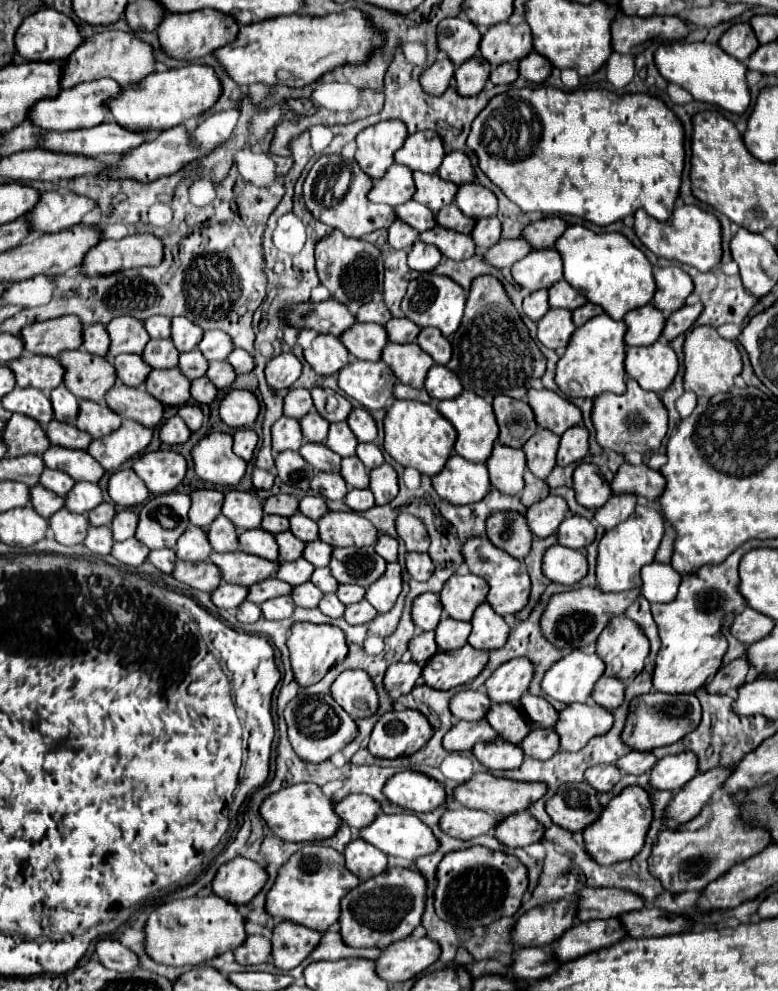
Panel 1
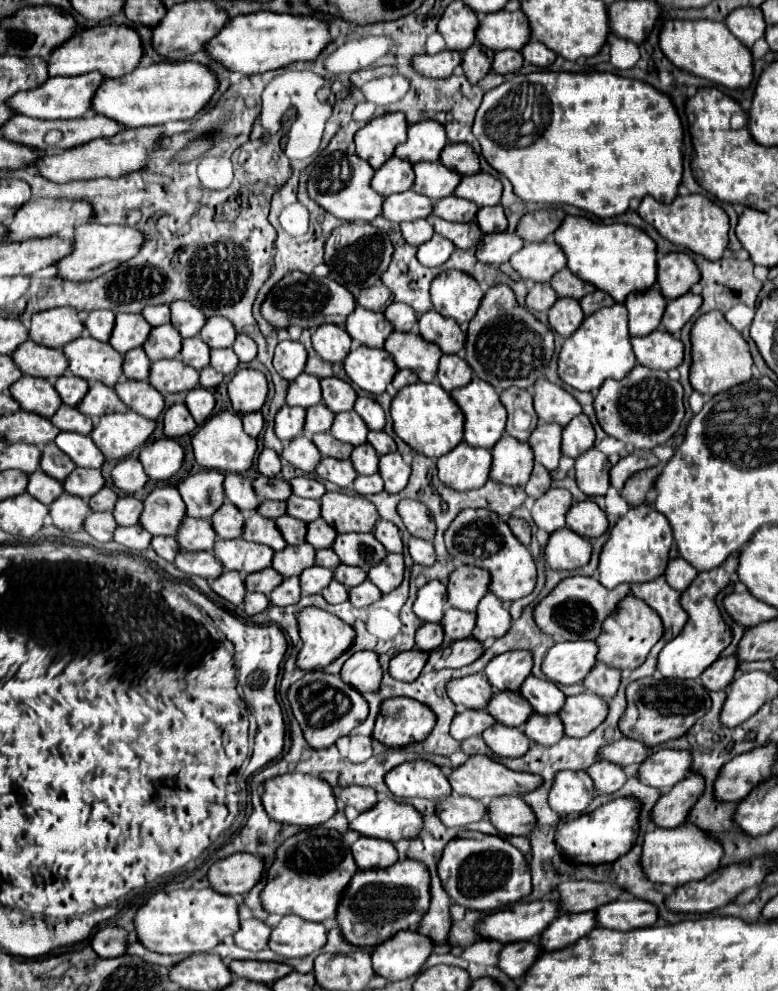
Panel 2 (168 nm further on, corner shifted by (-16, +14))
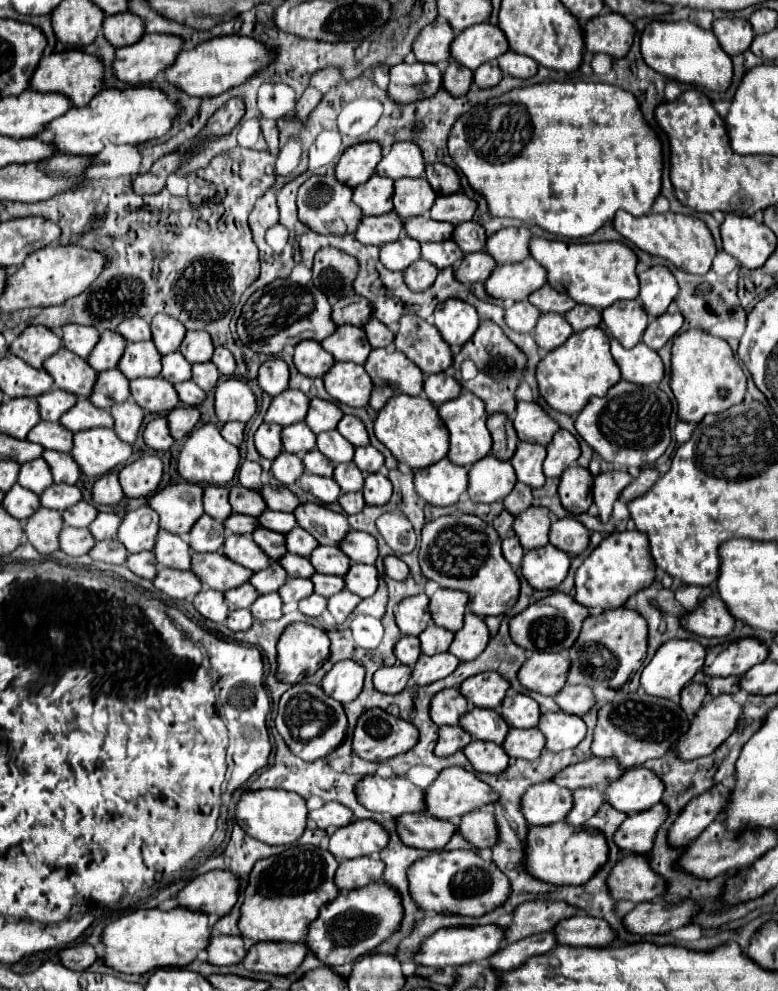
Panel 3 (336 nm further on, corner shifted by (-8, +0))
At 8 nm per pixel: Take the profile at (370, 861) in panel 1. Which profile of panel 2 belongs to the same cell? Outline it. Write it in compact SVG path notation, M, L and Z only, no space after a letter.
M358 838L352 844L352 854L358 870L386 868L398 860L398 850L394 848L394 844L388 844L386 840Z

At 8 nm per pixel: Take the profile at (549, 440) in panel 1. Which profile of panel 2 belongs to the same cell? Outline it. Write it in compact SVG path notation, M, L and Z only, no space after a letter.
M540 422L530 434L530 448L534 452L534 462L542 464L546 470L556 470L560 460L560 432L562 428L556 424Z

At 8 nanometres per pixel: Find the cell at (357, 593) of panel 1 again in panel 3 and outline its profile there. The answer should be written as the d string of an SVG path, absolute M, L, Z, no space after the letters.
M314 574L312 582L314 582L314 592L324 596L324 598L330 598L330 596L338 594L340 590L344 590L344 578L340 578L340 576Z

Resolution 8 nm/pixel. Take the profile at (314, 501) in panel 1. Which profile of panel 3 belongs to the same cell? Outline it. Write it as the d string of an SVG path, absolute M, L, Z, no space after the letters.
M264 486L264 490L260 490L260 494L266 500L266 506L270 510L294 512L296 506L300 506L300 500L296 498L296 494L290 492L286 486Z

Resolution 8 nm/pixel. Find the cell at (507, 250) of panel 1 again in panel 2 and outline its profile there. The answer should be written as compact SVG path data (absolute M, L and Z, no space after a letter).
M510 232L500 234L486 234L484 240L476 246L476 258L484 264L500 266L510 260L512 254L516 254L524 246L524 240L518 236L512 236Z

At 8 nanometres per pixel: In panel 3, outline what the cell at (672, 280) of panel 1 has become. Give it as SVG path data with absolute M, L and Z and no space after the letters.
M652 266L640 274L640 300L650 318L668 310L678 296L678 282L666 266Z

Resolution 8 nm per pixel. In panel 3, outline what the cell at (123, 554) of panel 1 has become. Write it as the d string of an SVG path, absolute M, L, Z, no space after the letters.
M104 540L104 542L96 542L96 546L88 552L94 560L102 560L106 564L124 564L128 558L128 552L124 550L124 546L120 546L120 542L116 540Z

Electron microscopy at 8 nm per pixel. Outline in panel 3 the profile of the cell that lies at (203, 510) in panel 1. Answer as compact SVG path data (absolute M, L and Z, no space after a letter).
M180 482L156 492L148 504L158 512L160 528L178 536L186 536L192 528L192 522L204 514L202 496L204 488L200 484Z

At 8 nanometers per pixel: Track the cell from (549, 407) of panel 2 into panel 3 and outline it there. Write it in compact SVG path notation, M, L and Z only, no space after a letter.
M518 402L516 414L514 414L514 426L518 432L518 438L524 442L538 442L548 444L556 430L560 430L558 422L552 420L538 402Z

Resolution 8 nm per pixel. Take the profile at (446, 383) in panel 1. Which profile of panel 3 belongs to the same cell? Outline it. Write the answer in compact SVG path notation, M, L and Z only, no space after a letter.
M446 372L432 374L424 380L424 394L436 406L440 406L440 402L448 402L448 398L460 396L460 392L462 392L460 382L456 382L456 378L448 376Z

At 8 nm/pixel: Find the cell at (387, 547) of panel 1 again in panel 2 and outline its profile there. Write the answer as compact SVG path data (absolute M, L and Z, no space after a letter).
M378 520L374 524L372 534L386 548L386 552L402 552L402 538L394 524L388 524L386 520Z

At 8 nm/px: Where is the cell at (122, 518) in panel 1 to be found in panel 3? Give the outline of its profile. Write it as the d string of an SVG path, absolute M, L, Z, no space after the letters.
M100 512L96 516L96 520L88 526L92 536L96 540L106 540L106 538L116 538L116 530L120 528L120 516L116 516L114 512Z

